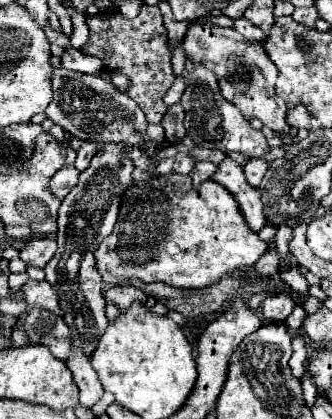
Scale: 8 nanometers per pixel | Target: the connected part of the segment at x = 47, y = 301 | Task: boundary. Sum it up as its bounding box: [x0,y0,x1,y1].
[23,279,63,315]

